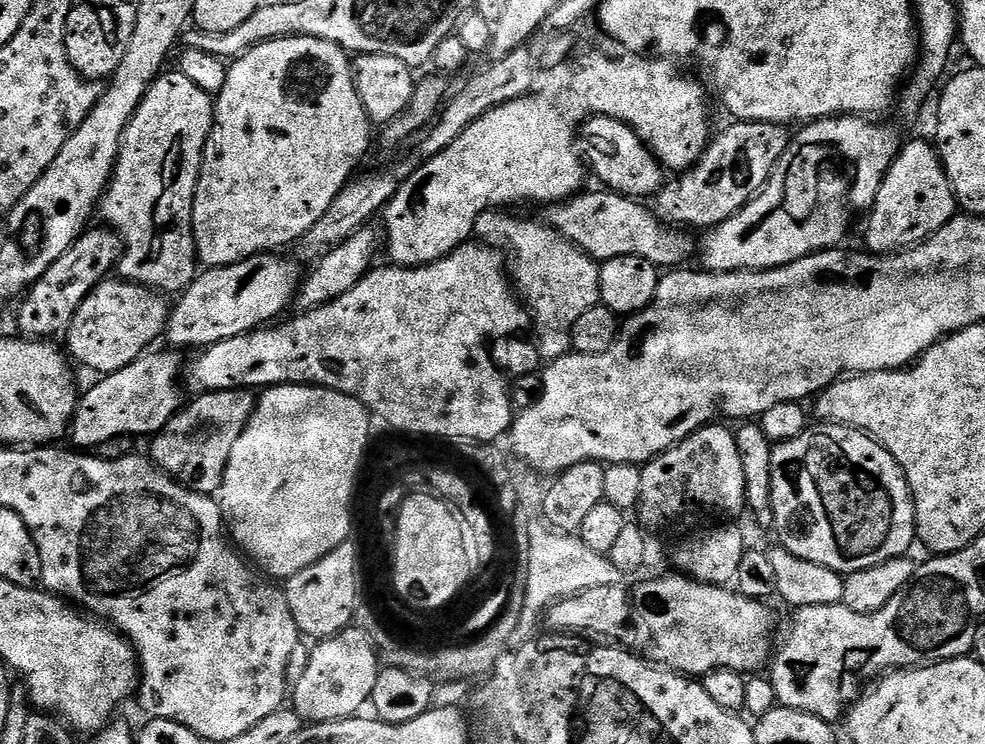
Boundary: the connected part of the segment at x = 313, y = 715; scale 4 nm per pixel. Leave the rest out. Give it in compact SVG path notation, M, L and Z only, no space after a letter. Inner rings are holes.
M349 626L336 636L319 641L315 647L308 653L306 674L302 674L302 679L291 689L291 707L296 709L301 721L312 724L355 717L359 713L356 711L371 701L378 673L376 650L371 640L366 633Z

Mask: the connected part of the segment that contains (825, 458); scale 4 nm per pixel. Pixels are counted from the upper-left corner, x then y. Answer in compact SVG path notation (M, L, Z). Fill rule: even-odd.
M813 423L805 428L802 434L798 434L798 438L790 438L773 447L770 478L772 479L774 533L776 532L777 538L780 539L777 540L779 547L785 548L790 554L794 554L806 562L814 562L818 566L826 566L835 572L847 574L866 570L870 566L878 566L882 562L890 562L890 558L908 556L911 553L912 544L917 543L916 511L912 505L912 491L908 489L908 479L904 477L904 471L900 469L898 462L877 440L872 439L865 432L858 431L857 428L848 428L844 424Z

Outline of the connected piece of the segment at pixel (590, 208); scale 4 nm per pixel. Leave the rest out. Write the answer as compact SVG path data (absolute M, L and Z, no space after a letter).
M599 190L600 192L581 191L559 204L549 204L543 209L543 223L561 232L571 244L578 246L585 254L597 262L610 258L637 256L646 258L646 262L655 264L661 270L672 270L683 260L693 259L692 240L687 231L676 226L662 223L655 211L647 203L630 196L621 196L618 192Z

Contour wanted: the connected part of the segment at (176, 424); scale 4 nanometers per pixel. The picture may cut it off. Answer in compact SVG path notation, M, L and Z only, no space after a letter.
M247 388L197 395L193 404L185 403L176 413L176 417L169 420L164 430L155 433L151 441L152 463L161 472L184 485L189 492L200 492L204 496L219 493L230 450L248 425L248 419L256 409L257 399L257 393Z

